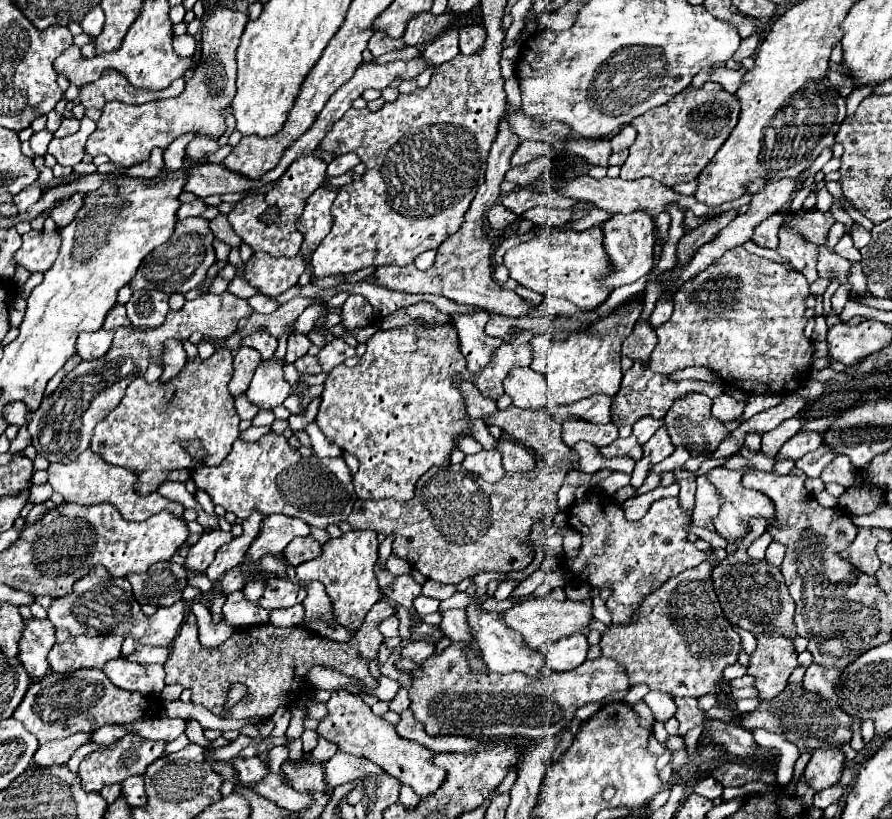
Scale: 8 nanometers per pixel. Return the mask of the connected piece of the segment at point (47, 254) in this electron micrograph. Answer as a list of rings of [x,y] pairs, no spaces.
[[[28,231],[22,235],[22,247],[16,251],[16,263],[24,265],[30,273],[46,273],[60,249],[60,231],[46,235],[44,231]]]

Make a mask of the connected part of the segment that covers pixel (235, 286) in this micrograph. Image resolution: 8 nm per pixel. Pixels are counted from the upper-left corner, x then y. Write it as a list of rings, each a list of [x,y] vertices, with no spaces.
[[[234,277],[234,281],[228,285],[228,291],[234,293],[234,295],[238,295],[238,297],[242,297],[242,299],[250,299],[252,295],[258,293],[258,291],[256,291],[246,279],[242,279],[242,277]]]

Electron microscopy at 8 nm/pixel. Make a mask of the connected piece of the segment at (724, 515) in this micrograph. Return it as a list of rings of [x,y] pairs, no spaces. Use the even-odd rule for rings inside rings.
[[[720,467],[720,469],[714,469],[710,471],[708,475],[708,481],[722,493],[724,497],[724,503],[720,507],[720,513],[712,519],[718,535],[722,535],[724,539],[728,539],[730,543],[734,543],[738,537],[746,535],[748,531],[748,519],[750,517],[756,517],[756,515],[762,515],[766,517],[766,521],[770,521],[774,517],[774,503],[770,503],[770,499],[766,499],[766,495],[762,495],[760,491],[752,491],[752,489],[744,489],[742,487],[742,473],[740,471],[730,471],[726,467]]]

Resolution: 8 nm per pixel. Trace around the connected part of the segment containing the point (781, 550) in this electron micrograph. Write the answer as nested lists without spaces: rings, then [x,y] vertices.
[[[770,543],[768,547],[768,555],[766,555],[766,561],[780,567],[782,559],[784,559],[784,553],[786,553],[786,547],[782,547],[780,543]]]

